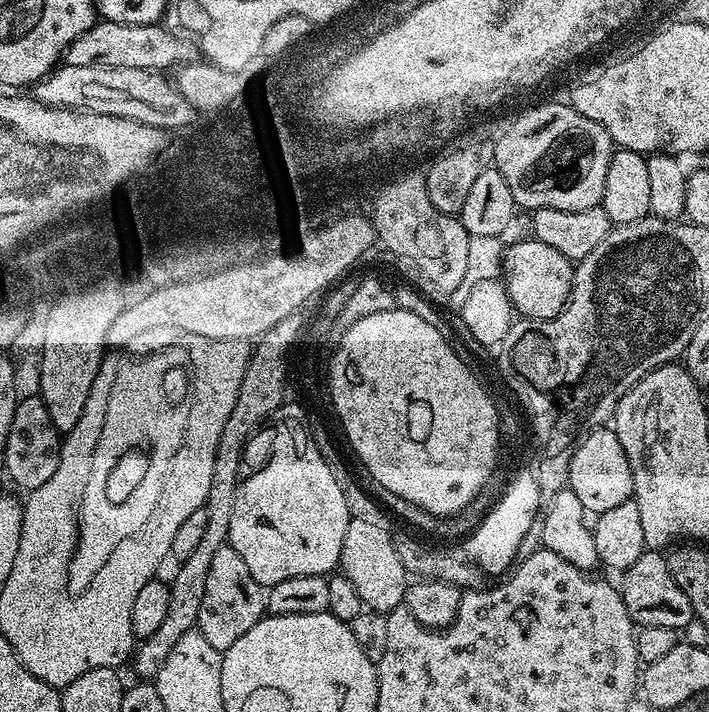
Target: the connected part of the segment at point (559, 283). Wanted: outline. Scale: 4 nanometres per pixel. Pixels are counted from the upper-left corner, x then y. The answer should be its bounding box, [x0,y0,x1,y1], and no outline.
[502,238,573,320]

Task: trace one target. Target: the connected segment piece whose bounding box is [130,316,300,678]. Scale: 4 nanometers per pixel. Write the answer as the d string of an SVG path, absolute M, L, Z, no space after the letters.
M288 316L278 322L269 332L259 337L258 343L252 348L252 357L248 360L246 374L242 374L242 386L238 390L238 398L234 410L230 410L230 418L226 426L222 426L222 438L218 438L218 450L214 458L214 478L210 478L210 494L206 498L203 511L208 514L206 530L202 533L202 542L190 558L179 561L176 577L170 580L170 607L158 630L154 634L143 637L135 645L130 657L130 668L137 672L140 678L155 678L158 670L162 670L162 662L166 662L170 650L174 650L178 638L182 634L196 628L198 610L202 610L202 594L206 590L206 573L210 570L210 561L222 545L228 543L230 530L230 514L234 514L234 498L236 487L242 479L240 472L240 455L248 444L248 439L256 432L256 427L267 416L272 416L280 408L284 400L284 383L290 380L290 366L288 370L288 347L300 336L300 324L296 316Z

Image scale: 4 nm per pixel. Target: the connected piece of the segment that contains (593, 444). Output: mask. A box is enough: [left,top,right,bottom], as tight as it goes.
[568,427,634,514]

